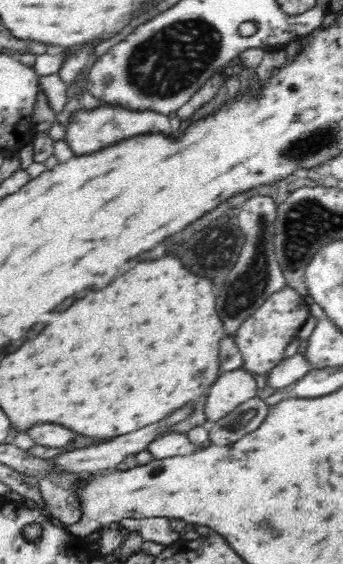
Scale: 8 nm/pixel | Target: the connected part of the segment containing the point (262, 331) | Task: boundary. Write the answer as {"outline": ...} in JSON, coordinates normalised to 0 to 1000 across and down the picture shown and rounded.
{"outline":[[[828,505],[796,518],[688,585],[682,608],[708,637],[708,654],[729,663],[776,665],[828,638],[831,617],[866,596],[869,583],[904,560],[898,537],[863,512]]]}

